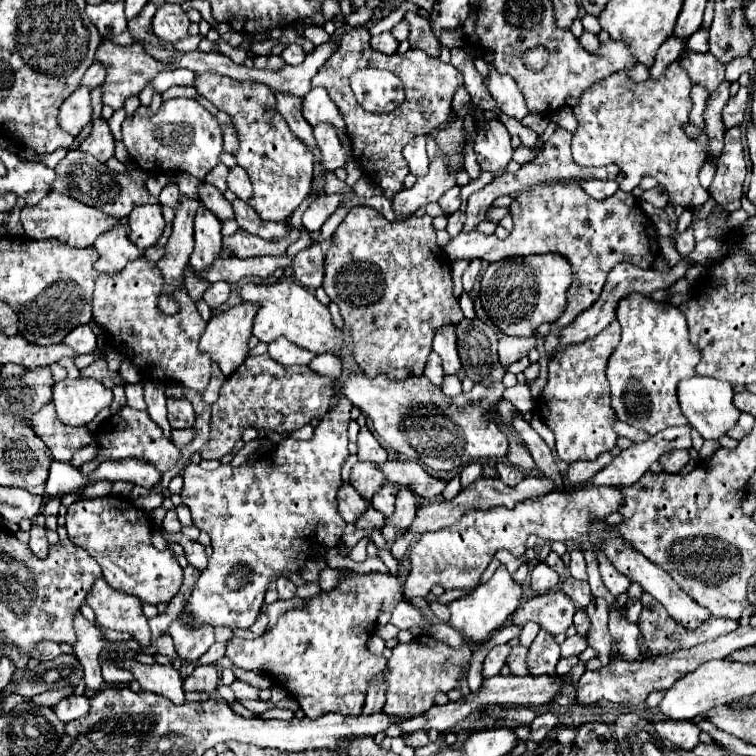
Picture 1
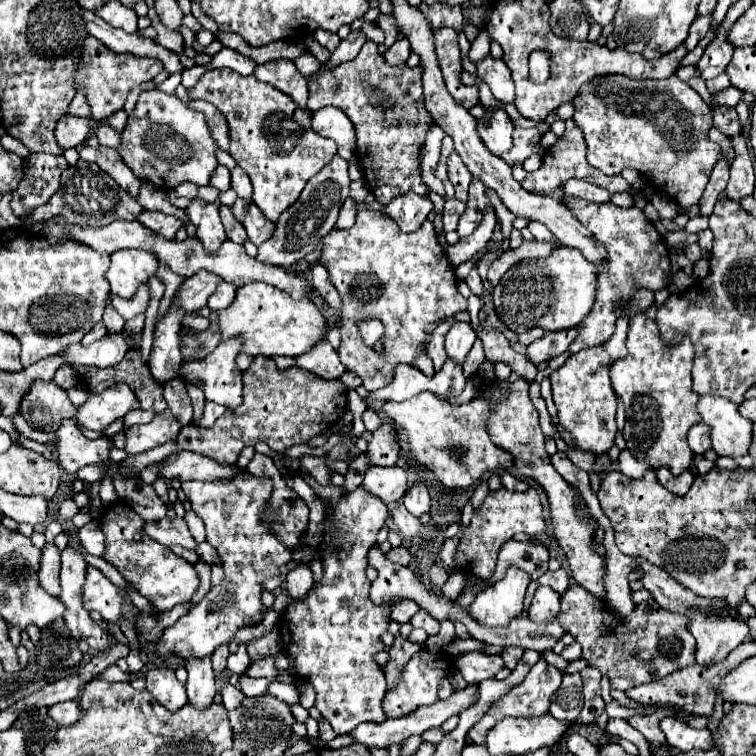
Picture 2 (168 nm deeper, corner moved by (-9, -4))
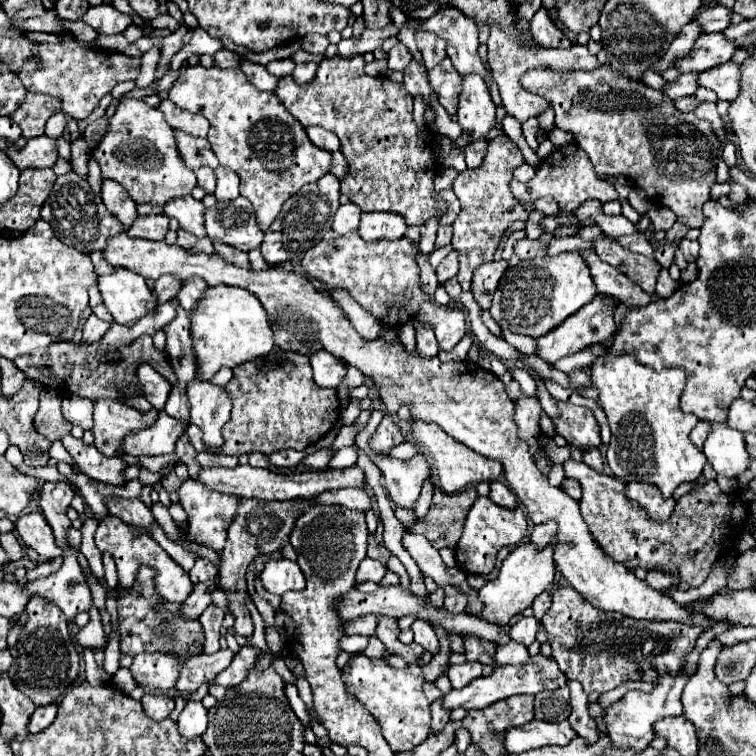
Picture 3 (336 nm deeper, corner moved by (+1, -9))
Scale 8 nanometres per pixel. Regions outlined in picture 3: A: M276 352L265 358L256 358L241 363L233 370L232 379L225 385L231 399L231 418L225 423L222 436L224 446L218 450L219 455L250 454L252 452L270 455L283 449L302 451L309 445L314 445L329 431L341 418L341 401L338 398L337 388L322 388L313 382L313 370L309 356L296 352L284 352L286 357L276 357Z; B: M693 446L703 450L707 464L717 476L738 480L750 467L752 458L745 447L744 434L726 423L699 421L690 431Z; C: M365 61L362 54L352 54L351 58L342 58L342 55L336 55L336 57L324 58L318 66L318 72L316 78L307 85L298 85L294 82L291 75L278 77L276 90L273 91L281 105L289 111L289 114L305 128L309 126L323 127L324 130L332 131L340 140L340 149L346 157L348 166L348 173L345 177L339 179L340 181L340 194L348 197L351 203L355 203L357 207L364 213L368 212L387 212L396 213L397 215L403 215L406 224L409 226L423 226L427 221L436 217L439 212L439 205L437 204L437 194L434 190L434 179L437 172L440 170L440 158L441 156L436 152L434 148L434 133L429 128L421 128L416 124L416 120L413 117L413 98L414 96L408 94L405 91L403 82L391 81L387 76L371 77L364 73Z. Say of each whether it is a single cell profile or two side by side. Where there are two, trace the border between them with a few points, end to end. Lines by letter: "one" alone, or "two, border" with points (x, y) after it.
A: one
B: two, border (711, 422), (710, 432), (703, 442), (703, 449)
C: one

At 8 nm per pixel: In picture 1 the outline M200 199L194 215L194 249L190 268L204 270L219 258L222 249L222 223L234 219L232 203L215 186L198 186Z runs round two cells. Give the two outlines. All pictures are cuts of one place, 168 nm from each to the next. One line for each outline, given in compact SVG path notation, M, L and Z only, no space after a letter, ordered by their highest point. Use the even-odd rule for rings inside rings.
M202 183L198 186L200 203L206 206L206 209L209 209L211 213L217 216L218 221L224 223L229 219L234 219L232 203L229 203L225 199L223 193L220 192L215 186Z
M202 203L194 215L194 249L190 268L204 270L219 258L222 249L222 223Z

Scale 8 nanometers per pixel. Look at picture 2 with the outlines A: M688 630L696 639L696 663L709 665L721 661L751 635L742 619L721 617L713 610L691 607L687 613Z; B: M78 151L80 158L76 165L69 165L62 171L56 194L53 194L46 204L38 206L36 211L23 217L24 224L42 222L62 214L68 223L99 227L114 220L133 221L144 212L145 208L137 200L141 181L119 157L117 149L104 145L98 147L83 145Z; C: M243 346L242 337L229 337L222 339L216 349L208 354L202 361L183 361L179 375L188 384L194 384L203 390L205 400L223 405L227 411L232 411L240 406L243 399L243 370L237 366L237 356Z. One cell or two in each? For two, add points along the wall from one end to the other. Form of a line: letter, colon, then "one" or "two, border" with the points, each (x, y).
A: one
B: two, border (80, 158), (85, 158), (99, 165), (123, 189), (136, 197)
C: one

